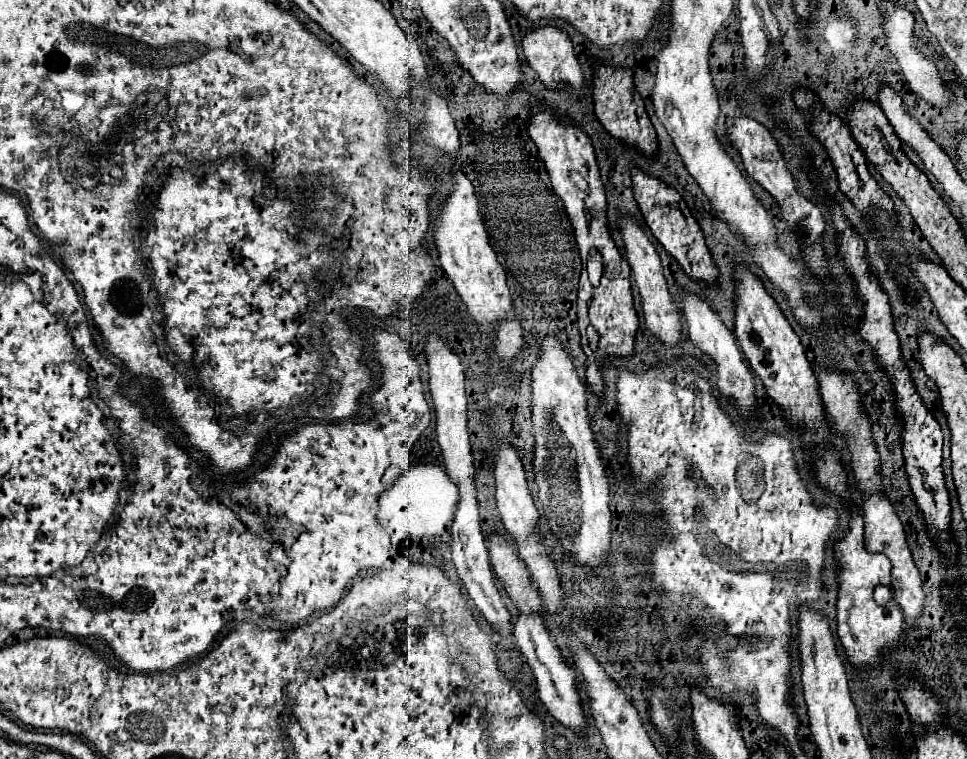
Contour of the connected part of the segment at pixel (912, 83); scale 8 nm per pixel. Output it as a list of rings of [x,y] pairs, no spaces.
[[[886,8],[886,38],[890,40],[890,50],[894,52],[904,76],[906,76],[906,82],[910,86],[910,90],[920,96],[922,100],[926,102],[932,102],[934,108],[944,108],[948,106],[950,102],[950,90],[946,88],[946,84],[942,82],[940,78],[940,72],[938,68],[934,66],[934,62],[930,62],[928,58],[924,58],[916,48],[914,48],[914,34],[912,34],[912,28],[914,28],[914,16],[904,10],[904,8]]]

